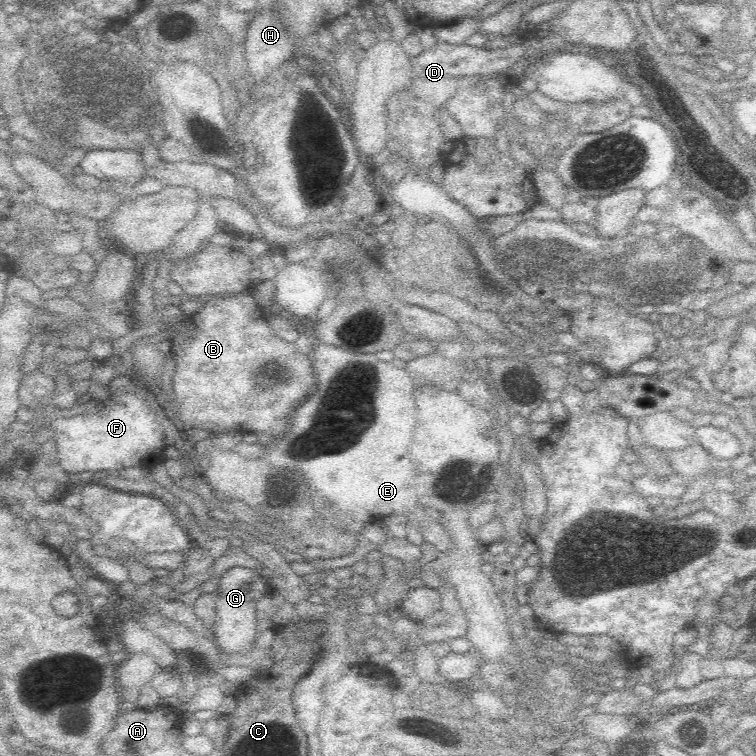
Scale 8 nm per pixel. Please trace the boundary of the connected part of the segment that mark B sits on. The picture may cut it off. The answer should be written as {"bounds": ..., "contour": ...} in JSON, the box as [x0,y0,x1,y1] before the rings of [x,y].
{"bounds":[156,293,318,437],"contour":[[[250,293],[214,295],[174,330],[170,350],[173,361],[169,367],[172,370],[172,364],[176,364],[176,372],[172,374],[173,386],[156,402],[163,414],[182,420],[177,423],[185,435],[191,430],[202,429],[211,433],[234,430],[240,434],[262,432],[263,435],[282,437],[286,430],[290,430],[294,410],[318,390],[309,349],[302,344],[294,346],[280,340],[260,312],[260,306]]]}

